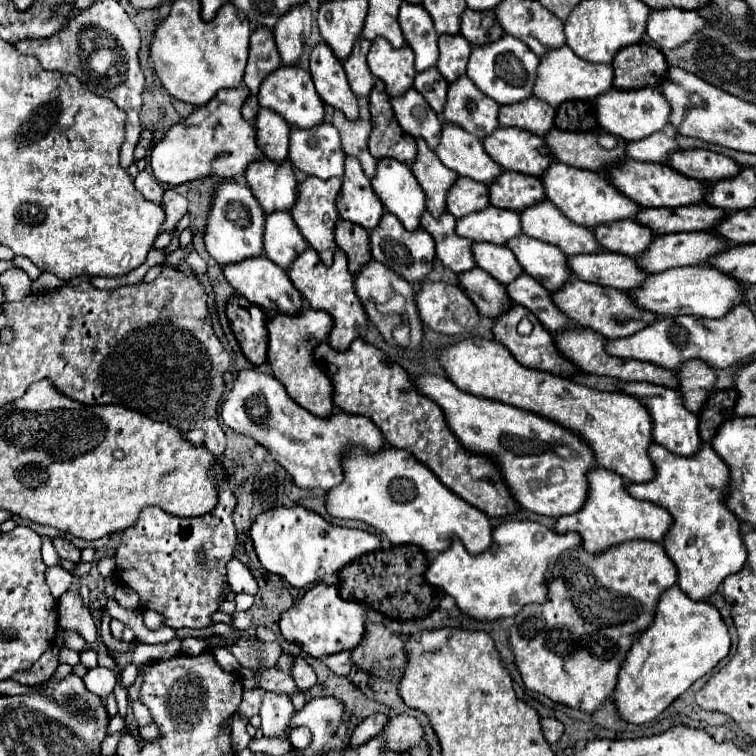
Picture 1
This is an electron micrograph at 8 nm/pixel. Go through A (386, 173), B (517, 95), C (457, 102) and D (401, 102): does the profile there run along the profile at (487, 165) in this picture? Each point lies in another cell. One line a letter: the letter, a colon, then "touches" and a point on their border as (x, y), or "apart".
A: apart
B: apart
C: touches (462, 129)
D: touches (440, 135)

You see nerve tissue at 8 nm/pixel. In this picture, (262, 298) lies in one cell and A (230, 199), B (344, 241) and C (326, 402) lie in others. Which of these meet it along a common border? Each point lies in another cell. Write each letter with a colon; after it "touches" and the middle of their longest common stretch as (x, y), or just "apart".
A: touches (242, 261)
B: apart
C: touches (288, 315)

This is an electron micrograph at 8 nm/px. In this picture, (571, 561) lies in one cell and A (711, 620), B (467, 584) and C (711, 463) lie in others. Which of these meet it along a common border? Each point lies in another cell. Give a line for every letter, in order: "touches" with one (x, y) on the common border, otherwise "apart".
A: touches (640, 635)
B: touches (547, 582)
C: touches (672, 562)

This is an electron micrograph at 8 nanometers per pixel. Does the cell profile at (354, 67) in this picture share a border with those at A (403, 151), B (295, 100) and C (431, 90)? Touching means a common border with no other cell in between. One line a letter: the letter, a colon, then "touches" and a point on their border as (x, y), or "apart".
A: touches (372, 88)
B: apart
C: apart

